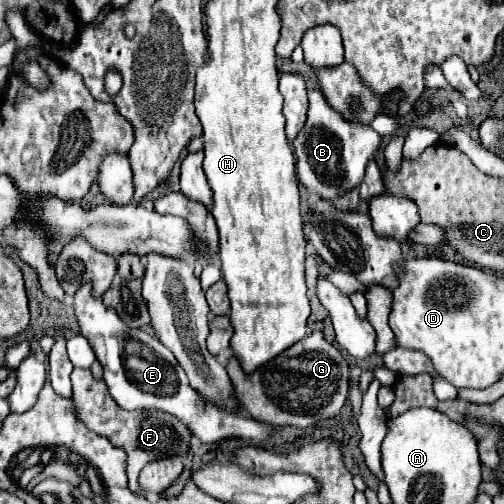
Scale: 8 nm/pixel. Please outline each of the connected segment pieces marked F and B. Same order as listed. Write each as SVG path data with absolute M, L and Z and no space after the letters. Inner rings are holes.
M75 368L71 374L71 380L73 380L71 400L75 404L77 420L83 422L87 428L91 428L95 434L109 438L115 446L127 452L127 478L129 478L129 488L133 492L139 492L137 476L145 464L159 458L167 458L167 456L187 456L193 434L181 420L175 420L175 416L167 412L157 412L157 410L127 412L119 408L115 400L109 396L105 380L93 378L91 370Z
M309 86L309 112L303 132L299 132L293 148L297 156L299 182L323 200L335 200L353 188L359 188L367 164L375 158L381 136L369 126L345 122L323 98L317 86Z

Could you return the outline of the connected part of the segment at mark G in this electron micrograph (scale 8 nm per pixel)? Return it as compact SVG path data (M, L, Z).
M313 330L255 374L245 374L235 358L229 360L227 372L235 384L241 410L247 410L255 420L271 426L311 428L317 426L319 420L337 418L347 402L351 384L349 360L337 346L325 340L321 330Z

